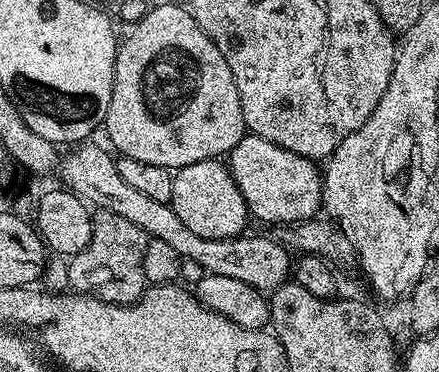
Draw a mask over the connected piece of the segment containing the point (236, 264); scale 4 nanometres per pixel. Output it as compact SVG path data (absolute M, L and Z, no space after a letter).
M79 145L67 156L62 156L61 171L67 178L66 186L74 195L86 201L92 208L102 209L109 213L117 213L125 217L133 225L139 226L150 238L166 241L172 249L177 249L180 260L197 261L208 275L233 277L236 281L245 281L245 285L253 285L253 289L270 293L276 291L280 285L288 282L293 271L293 259L286 247L275 240L270 234L250 235L244 233L233 239L202 239L177 217L170 203L152 201L133 189L117 173L117 165L110 150L102 151L99 147Z

